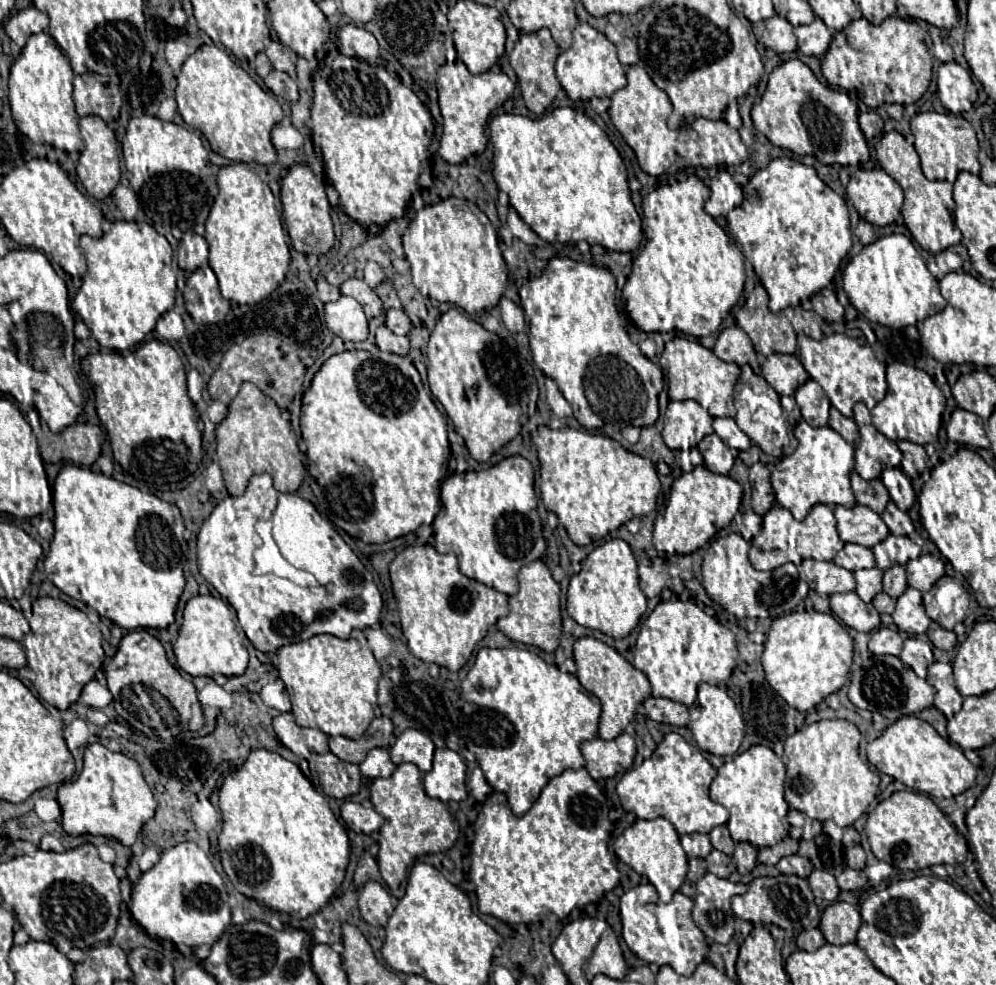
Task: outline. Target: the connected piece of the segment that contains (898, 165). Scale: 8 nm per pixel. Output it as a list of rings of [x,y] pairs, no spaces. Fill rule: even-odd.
[[[885,132],[885,136],[881,138],[881,142],[877,144],[877,160],[881,164],[881,168],[901,186],[903,194],[905,194],[905,202],[901,208],[901,214],[904,224],[909,228],[911,236],[917,240],[917,244],[927,250],[927,252],[941,252],[947,250],[949,246],[955,246],[961,242],[961,232],[955,226],[953,220],[953,210],[955,210],[955,202],[953,202],[953,186],[949,182],[929,182],[923,172],[921,172],[921,164],[919,164],[919,156],[913,148],[913,144],[909,144],[899,132]]]

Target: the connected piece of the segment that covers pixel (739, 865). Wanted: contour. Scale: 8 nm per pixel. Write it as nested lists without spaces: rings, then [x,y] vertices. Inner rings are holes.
[[[739,842],[733,852],[733,864],[739,874],[749,874],[757,864],[757,848],[749,842]]]

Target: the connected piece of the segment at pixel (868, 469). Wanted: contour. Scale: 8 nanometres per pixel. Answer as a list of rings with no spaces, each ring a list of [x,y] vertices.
[[[863,402],[855,404],[853,420],[859,426],[859,444],[855,448],[855,470],[861,478],[879,478],[885,468],[895,468],[901,462],[901,450],[871,424],[871,414]]]

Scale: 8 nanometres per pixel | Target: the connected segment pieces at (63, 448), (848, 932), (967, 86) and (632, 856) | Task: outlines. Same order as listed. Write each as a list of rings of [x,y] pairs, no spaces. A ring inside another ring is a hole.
[[[71,424],[59,434],[53,434],[47,426],[43,426],[43,434],[39,434],[39,450],[45,462],[73,462],[79,466],[91,466],[101,452],[103,432],[95,424]]]
[[[837,902],[825,908],[819,930],[823,932],[829,944],[849,944],[855,942],[859,926],[861,926],[859,910],[853,904]]]
[[[945,62],[939,66],[937,92],[941,104],[953,114],[971,110],[977,100],[977,88],[971,80],[971,74],[957,62]]]
[[[655,818],[655,820],[637,820],[631,824],[615,842],[613,850],[617,858],[625,864],[629,864],[637,874],[645,876],[659,892],[659,898],[663,902],[669,902],[671,896],[681,888],[685,882],[687,874],[687,856],[685,850],[681,848],[679,834],[673,828],[671,822],[665,818]]]

